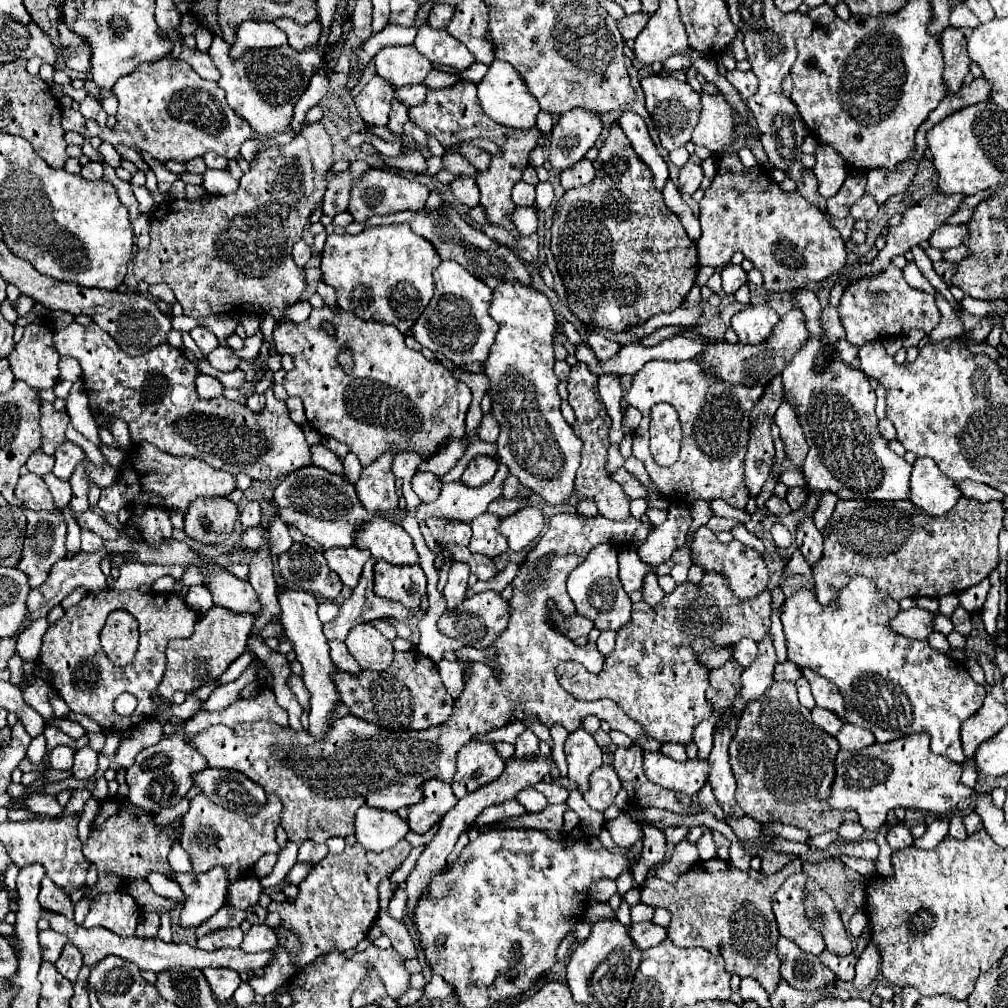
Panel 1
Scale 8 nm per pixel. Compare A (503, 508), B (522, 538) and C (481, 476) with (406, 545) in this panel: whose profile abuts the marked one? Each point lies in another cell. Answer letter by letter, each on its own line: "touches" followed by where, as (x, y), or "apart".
A: apart
B: apart
C: apart

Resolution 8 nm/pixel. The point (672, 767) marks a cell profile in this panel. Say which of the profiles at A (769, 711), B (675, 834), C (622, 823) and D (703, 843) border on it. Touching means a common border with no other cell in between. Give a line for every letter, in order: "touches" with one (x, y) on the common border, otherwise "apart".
A: apart
B: apart
C: apart
D: apart

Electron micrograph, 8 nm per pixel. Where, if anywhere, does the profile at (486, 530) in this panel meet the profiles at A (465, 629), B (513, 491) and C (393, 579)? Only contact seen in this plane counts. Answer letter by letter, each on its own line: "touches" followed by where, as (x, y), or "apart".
A: apart
B: apart
C: apart

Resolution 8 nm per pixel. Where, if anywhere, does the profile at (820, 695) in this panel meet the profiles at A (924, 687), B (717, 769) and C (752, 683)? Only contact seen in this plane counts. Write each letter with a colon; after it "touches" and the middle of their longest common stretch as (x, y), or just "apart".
A: touches (833, 684)
B: apart
C: apart

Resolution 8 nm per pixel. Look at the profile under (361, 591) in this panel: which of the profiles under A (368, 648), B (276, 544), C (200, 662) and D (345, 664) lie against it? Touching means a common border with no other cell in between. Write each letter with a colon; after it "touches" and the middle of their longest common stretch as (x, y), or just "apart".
A: touches (354, 626)
B: apart
C: apart
D: touches (336, 638)

